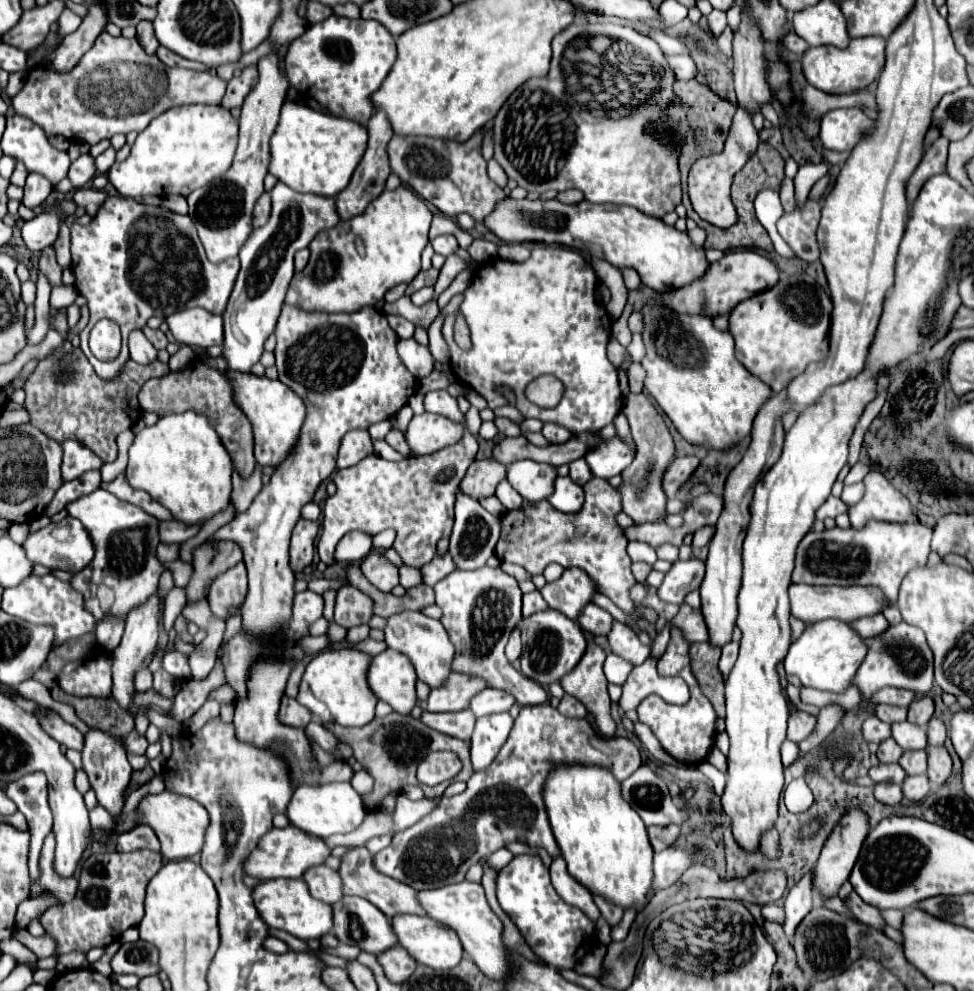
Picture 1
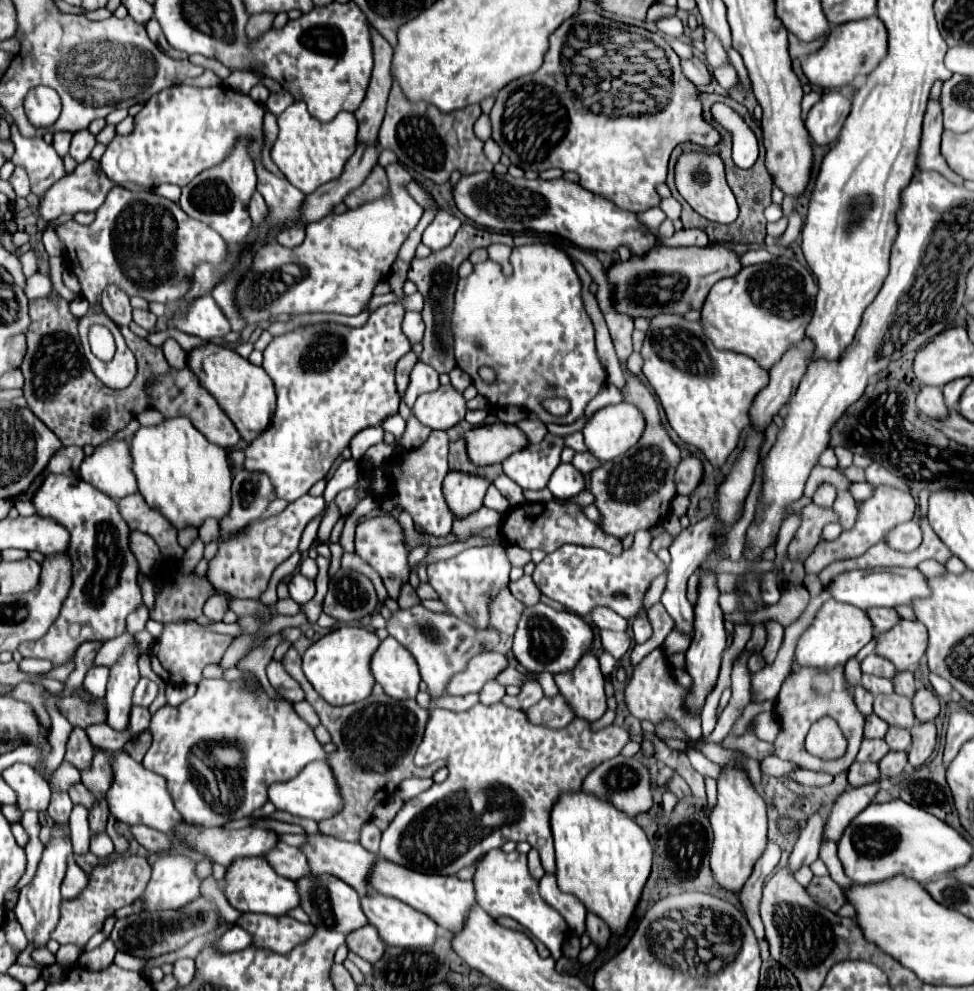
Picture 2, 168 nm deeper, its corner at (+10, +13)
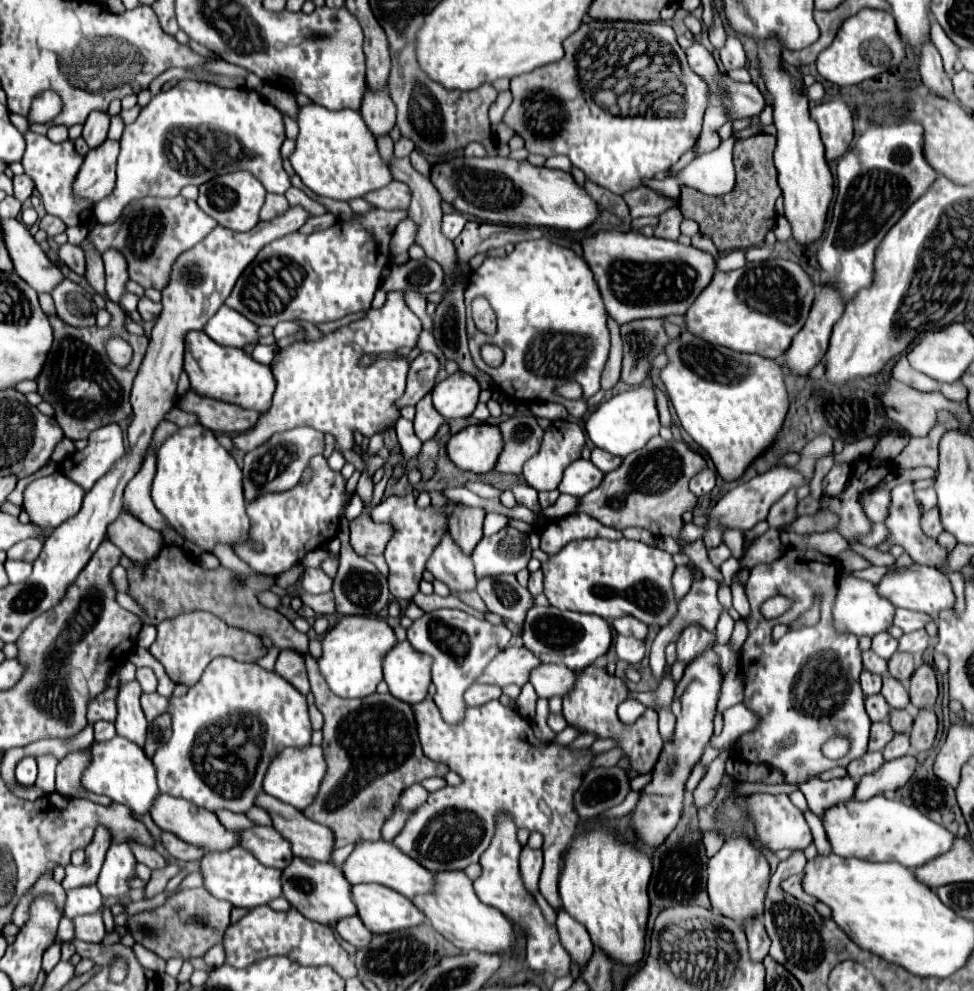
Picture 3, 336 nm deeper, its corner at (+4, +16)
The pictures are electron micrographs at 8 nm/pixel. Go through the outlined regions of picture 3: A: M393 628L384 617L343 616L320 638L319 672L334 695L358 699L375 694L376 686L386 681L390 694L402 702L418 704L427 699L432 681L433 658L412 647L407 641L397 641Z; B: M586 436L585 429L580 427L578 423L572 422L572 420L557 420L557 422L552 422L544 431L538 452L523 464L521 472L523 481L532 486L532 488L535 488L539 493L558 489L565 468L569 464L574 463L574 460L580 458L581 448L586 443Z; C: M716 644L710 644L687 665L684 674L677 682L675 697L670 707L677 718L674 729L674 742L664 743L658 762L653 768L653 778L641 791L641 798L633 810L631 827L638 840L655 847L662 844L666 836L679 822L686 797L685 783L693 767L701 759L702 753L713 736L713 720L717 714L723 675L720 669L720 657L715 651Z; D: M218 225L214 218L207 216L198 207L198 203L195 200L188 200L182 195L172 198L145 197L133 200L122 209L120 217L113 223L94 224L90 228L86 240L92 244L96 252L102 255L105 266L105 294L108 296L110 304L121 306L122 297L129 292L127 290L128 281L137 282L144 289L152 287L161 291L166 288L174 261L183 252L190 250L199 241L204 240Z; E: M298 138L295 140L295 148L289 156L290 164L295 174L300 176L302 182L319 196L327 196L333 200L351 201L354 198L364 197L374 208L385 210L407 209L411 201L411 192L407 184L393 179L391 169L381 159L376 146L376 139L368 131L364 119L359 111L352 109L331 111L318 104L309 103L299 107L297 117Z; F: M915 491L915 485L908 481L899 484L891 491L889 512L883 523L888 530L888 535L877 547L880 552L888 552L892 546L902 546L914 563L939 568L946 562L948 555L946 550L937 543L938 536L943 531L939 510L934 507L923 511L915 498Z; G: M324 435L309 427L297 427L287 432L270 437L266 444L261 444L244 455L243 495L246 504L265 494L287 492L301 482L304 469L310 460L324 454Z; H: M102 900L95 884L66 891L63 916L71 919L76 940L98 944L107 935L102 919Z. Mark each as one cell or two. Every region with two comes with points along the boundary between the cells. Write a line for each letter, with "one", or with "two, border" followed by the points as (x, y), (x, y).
A: two, border (397, 641), (383, 656), (383, 679)
B: one
C: one
D: two, border (101, 254), (110, 248), (115, 249), (126, 260), (129, 280)
E: two, border (392, 179), (383, 186), (368, 191), (363, 196)
F: two, border (922, 510), (920, 512), (919, 527), (927, 537), (936, 539)
G: one
H: two, border (102, 907), (89, 914), (75, 915), (71, 919)

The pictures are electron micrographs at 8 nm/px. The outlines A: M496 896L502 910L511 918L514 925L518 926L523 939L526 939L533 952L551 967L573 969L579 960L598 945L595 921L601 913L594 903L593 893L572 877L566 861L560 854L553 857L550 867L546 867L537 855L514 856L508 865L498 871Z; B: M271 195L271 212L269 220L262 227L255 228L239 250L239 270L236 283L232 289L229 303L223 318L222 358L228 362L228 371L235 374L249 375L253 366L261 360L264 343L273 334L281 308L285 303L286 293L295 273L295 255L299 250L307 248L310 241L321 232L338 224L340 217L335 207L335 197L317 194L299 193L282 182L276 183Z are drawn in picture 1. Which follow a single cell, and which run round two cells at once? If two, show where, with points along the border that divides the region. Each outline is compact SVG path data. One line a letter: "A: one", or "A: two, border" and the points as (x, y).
A: two, border (549, 867), (548, 873), (551, 885), (555, 891), (566, 902), (579, 907), (594, 921)
B: one

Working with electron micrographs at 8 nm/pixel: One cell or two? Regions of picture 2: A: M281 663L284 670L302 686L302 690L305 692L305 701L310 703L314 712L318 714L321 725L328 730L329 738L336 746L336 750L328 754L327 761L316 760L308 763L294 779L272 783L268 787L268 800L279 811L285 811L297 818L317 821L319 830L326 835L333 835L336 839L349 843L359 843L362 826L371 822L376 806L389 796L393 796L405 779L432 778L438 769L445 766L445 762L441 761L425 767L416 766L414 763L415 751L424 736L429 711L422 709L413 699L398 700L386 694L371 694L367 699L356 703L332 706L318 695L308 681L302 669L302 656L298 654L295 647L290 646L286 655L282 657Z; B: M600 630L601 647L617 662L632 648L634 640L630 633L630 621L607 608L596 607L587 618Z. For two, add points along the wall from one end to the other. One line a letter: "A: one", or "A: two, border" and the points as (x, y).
A: two, border (327, 761), (339, 791), (342, 805), (335, 814), (322, 818), (318, 822)
B: two, border (600, 630), (615, 630), (629, 631)

